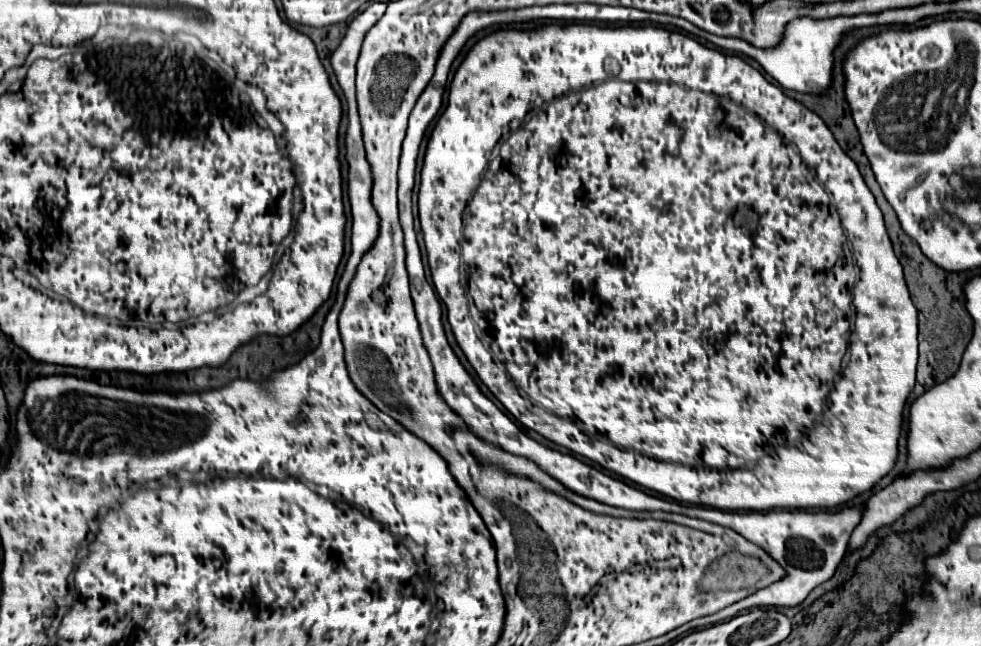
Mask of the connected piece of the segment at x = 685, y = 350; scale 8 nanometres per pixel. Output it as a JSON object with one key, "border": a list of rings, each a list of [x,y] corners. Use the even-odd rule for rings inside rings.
{"border":[[[550,24],[550,26],[542,26],[542,28],[538,28],[538,30],[528,30],[528,32],[520,32],[520,30],[500,30],[500,32],[494,32],[494,34],[488,34],[488,36],[486,36],[486,38],[482,38],[482,40],[478,40],[478,42],[476,42],[476,44],[474,44],[474,46],[472,46],[472,50],[470,50],[470,52],[468,52],[468,54],[466,54],[466,58],[464,58],[464,62],[462,62],[462,64],[460,64],[460,68],[458,68],[458,70],[456,70],[456,74],[454,74],[454,80],[452,80],[452,84],[450,84],[450,96],[448,96],[448,106],[446,106],[446,110],[444,110],[444,114],[442,114],[442,116],[440,116],[440,120],[438,120],[438,124],[436,124],[436,126],[434,126],[434,130],[432,130],[432,136],[430,136],[430,140],[428,140],[428,148],[426,148],[426,156],[424,156],[424,166],[422,166],[422,172],[420,172],[420,174],[422,174],[422,182],[420,182],[420,196],[418,196],[418,198],[420,198],[420,200],[418,200],[418,206],[420,206],[420,224],[422,224],[422,232],[424,232],[424,242],[426,242],[426,250],[428,250],[428,262],[430,262],[430,274],[432,274],[432,282],[434,282],[434,288],[436,288],[436,292],[438,292],[438,298],[440,298],[440,300],[442,300],[442,302],[444,302],[444,304],[446,304],[446,310],[448,310],[448,322],[450,322],[450,326],[452,326],[452,332],[454,332],[454,338],[456,338],[456,342],[458,342],[458,346],[460,346],[460,348],[462,348],[462,352],[464,352],[464,354],[466,354],[466,358],[468,358],[468,362],[470,362],[470,364],[472,364],[472,368],[474,368],[474,370],[476,370],[476,374],[478,374],[478,378],[480,378],[480,380],[482,380],[482,382],[484,382],[484,384],[486,384],[486,386],[488,386],[488,390],[490,390],[490,392],[492,392],[492,394],[494,394],[494,396],[496,396],[496,398],[498,398],[498,400],[500,400],[500,402],[502,402],[502,404],[504,404],[504,408],[506,408],[506,410],[508,410],[508,412],[510,412],[510,414],[512,414],[512,416],[514,416],[514,418],[516,418],[516,420],[518,420],[518,422],[522,422],[522,424],[524,424],[524,426],[526,426],[526,428],[532,428],[532,430],[536,430],[536,432],[538,432],[538,434],[542,434],[542,436],[544,436],[544,438],[548,438],[548,440],[550,440],[550,442],[554,442],[554,444],[558,444],[558,446],[562,446],[562,448],[566,448],[566,450],[570,450],[570,452],[574,452],[574,454],[580,454],[580,456],[584,456],[584,458],[588,458],[588,460],[592,460],[592,462],[596,462],[596,464],[600,464],[600,466],[602,466],[602,468],[606,468],[606,470],[610,470],[610,472],[614,472],[614,474],[618,474],[618,476],[622,476],[622,478],[628,478],[628,480],[630,480],[630,482],[634,482],[634,484],[638,484],[638,486],[642,486],[642,488],[648,488],[648,490],[652,490],[652,492],[656,492],[656,494],[662,494],[662,496],[666,496],[666,498],[672,498],[672,500],[676,500],[676,502],[686,502],[686,504],[696,504],[696,506],[712,506],[712,508],[718,508],[718,510],[756,510],[756,512],[760,512],[760,510],[776,510],[776,508],[786,508],[786,510],[806,510],[806,508],[824,508],[824,510],[826,510],[826,508],[836,508],[836,506],[838,506],[838,504],[844,504],[844,502],[850,502],[850,500],[852,500],[852,498],[854,498],[854,496],[858,496],[858,494],[862,494],[862,492],[866,492],[866,490],[870,490],[870,488],[872,488],[872,486],[874,486],[874,484],[876,484],[876,482],[878,482],[878,480],[880,480],[880,478],[882,478],[882,476],[886,476],[886,474],[888,474],[888,472],[890,472],[890,470],[892,470],[892,466],[894,466],[894,462],[896,462],[896,456],[898,456],[898,436],[900,436],[900,424],[902,424],[902,410],[904,410],[904,402],[906,402],[906,398],[908,398],[908,394],[910,394],[910,390],[912,390],[912,388],[914,388],[914,380],[916,380],[916,362],[918,362],[918,316],[916,316],[916,308],[914,308],[914,304],[912,304],[912,300],[910,300],[910,294],[908,294],[908,288],[906,288],[906,280],[904,280],[904,272],[902,272],[902,266],[900,266],[900,262],[898,262],[898,258],[896,258],[896,254],[894,254],[894,250],[892,250],[892,246],[890,246],[890,238],[888,238],[888,232],[886,232],[886,228],[884,228],[884,218],[882,218],[882,212],[880,212],[880,208],[878,208],[878,204],[876,204],[876,200],[874,200],[874,196],[872,196],[872,192],[870,192],[870,190],[868,190],[868,186],[866,186],[866,184],[864,184],[864,180],[862,180],[862,176],[860,176],[860,172],[858,172],[858,166],[856,166],[856,162],[854,162],[854,160],[852,160],[852,158],[848,158],[848,156],[846,156],[846,154],[844,154],[844,152],[842,152],[842,148],[840,148],[840,146],[838,146],[838,142],[836,142],[836,140],[834,140],[834,136],[832,136],[832,132],[830,132],[830,130],[828,130],[828,126],[826,126],[826,124],[824,124],[824,122],[822,122],[822,118],[820,118],[820,116],[818,116],[818,114],[814,114],[814,112],[810,112],[810,110],[808,110],[808,108],[804,108],[804,106],[802,106],[802,104],[800,104],[800,102],[796,102],[796,100],[792,100],[792,98],[788,98],[788,96],[786,96],[786,94],[784,94],[784,92],[782,92],[782,90],[780,90],[780,88],[778,88],[778,86],[774,86],[774,84],[770,84],[770,82],[768,82],[768,80],[766,80],[766,78],[764,78],[764,76],[762,76],[762,74],[760,74],[760,72],[758,72],[758,70],[754,70],[754,68],[752,68],[752,66],[750,66],[750,64],[746,64],[746,62],[744,62],[744,60],[742,60],[742,58],[740,58],[740,56],[732,56],[732,54],[724,54],[724,52],[720,52],[720,50],[712,50],[712,48],[706,48],[706,46],[702,46],[702,44],[698,44],[698,42],[696,42],[696,40],[692,40],[692,38],[690,38],[690,36],[686,36],[686,34],[680,34],[680,32],[670,32],[670,30],[664,30],[664,28],[652,28],[652,26],[646,26],[646,28],[634,28],[634,26],[622,26],[622,28],[600,28],[600,26],[588,26],[588,24],[570,24],[570,26],[556,26],[556,24]],[[604,58],[616,58],[616,60],[618,60],[618,62],[620,62],[620,66],[622,66],[622,70],[620,70],[620,74],[618,74],[618,78],[620,78],[620,80],[616,80],[616,78],[612,78],[612,80],[608,80],[608,74],[606,74],[606,72],[604,72]],[[504,136],[508,136],[508,138],[506,138],[506,140],[504,140],[504,142],[502,142],[502,146],[500,146],[500,164],[498,164],[498,166],[494,166],[494,164],[492,164],[492,168],[488,168],[488,162],[490,162],[490,154],[492,154],[492,148],[494,148],[494,146],[496,146],[496,144],[498,144],[498,142],[500,142],[500,140],[502,140],[502,138],[504,138]],[[752,224],[756,224],[756,226],[758,226],[758,228],[756,228],[756,232],[752,232]],[[462,260],[464,260],[464,264],[466,264],[466,266],[464,266],[464,268],[466,268],[466,276],[464,276],[464,280],[460,280],[460,262],[462,262]],[[850,304],[852,304],[852,305],[853,305],[853,307],[854,307],[854,309],[855,309],[855,310],[856,310],[856,311],[855,311],[855,327],[854,327],[854,330],[853,330],[853,332],[850,332],[850,324],[848,324],[848,314],[850,314]],[[846,350],[850,350],[850,360],[848,360],[848,364],[846,364],[846,376],[842,376],[842,358],[844,358],[844,354],[846,354]],[[806,436],[810,436],[810,442],[798,442],[798,440],[802,440],[802,438],[806,438]]]}

